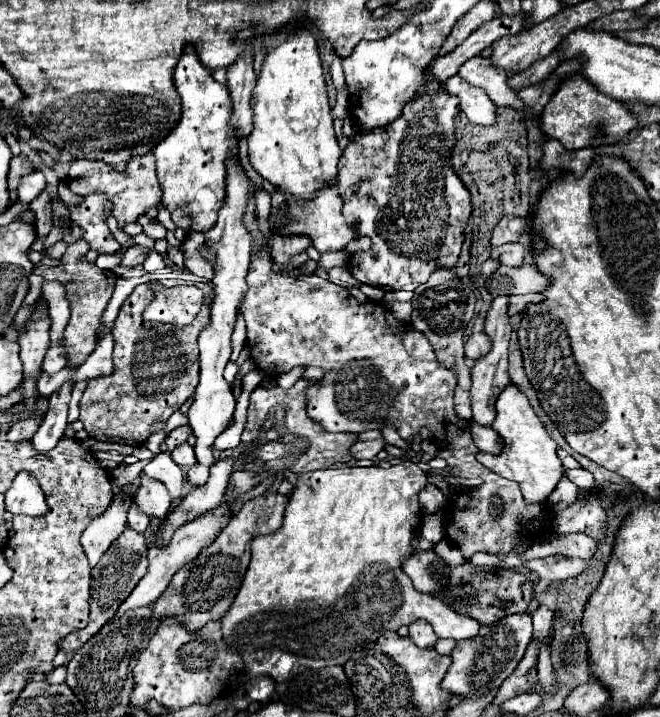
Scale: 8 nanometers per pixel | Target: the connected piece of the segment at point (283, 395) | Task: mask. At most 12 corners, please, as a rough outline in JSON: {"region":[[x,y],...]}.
{"region":[[305,380],[255,388],[229,490],[349,462],[357,434],[305,410]]}

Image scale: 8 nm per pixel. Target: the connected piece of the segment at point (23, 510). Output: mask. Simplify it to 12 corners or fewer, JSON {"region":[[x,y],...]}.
{"region":[[19,472],[5,492],[11,514],[45,514],[45,496],[31,472]]}

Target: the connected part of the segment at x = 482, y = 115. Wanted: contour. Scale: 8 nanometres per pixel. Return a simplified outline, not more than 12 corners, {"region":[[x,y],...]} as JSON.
{"region":[[455,74],[445,92],[473,124],[493,124],[495,104],[481,88]]}

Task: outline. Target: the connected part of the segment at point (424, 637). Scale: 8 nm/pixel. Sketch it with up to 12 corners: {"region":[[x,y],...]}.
{"region":[[425,620],[409,624],[409,638],[419,648],[433,648],[439,640]]}

